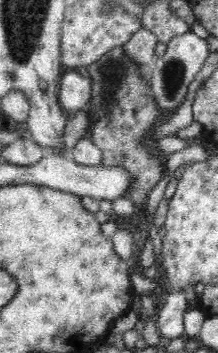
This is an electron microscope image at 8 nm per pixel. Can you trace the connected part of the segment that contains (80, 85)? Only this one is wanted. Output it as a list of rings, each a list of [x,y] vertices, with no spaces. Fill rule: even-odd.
[[[71,71],[59,80],[58,102],[67,114],[86,109],[91,98],[91,79]]]

